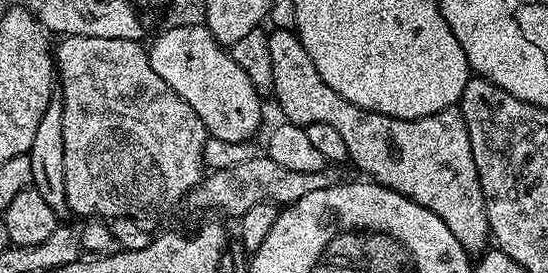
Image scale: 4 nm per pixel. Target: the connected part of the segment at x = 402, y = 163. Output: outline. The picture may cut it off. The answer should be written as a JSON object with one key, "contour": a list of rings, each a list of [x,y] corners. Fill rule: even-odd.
{"contour":[[[272,29],[267,34],[269,53],[273,60],[273,98],[279,101],[283,109],[282,117],[294,126],[306,128],[309,124],[329,124],[345,139],[345,148],[350,165],[360,170],[360,175],[370,181],[388,186],[399,194],[412,198],[417,204],[429,208],[441,220],[445,220],[445,228],[457,236],[468,255],[479,256],[488,249],[492,241],[489,228],[489,216],[485,208],[485,196],[481,192],[481,180],[477,176],[477,164],[473,164],[473,144],[469,144],[469,128],[465,128],[463,113],[458,108],[442,110],[424,118],[391,118],[388,114],[378,114],[365,108],[357,108],[357,104],[349,104],[345,96],[337,96],[325,80],[321,80],[321,72],[313,68],[313,60],[309,60],[309,52],[301,44],[294,30]]]}

